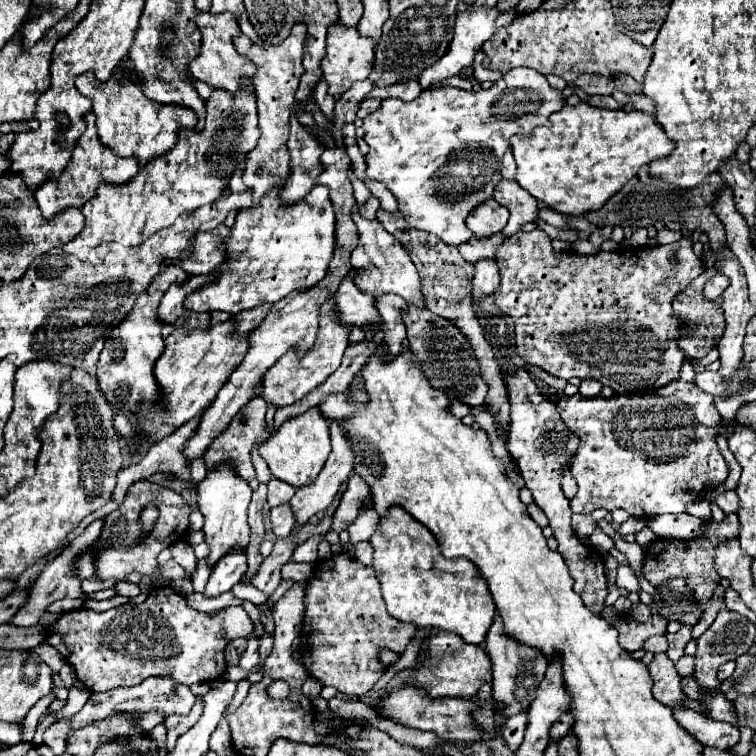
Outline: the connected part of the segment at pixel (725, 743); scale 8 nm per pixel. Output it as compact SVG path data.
M674 708L674 714L676 720L680 720L680 724L686 726L688 732L704 746L729 750L731 744L740 742L740 730L728 722L712 722L696 710Z

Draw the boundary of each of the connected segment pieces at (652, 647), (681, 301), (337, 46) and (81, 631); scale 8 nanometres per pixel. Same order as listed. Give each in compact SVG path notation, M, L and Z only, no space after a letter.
M656 636L656 638L650 638L650 642L648 642L648 644L644 644L644 650L646 650L646 652L652 652L652 654L666 652L666 650L668 650L666 636Z
M712 266L696 278L686 290L682 290L674 300L672 307L674 312L684 320L690 322L692 326L688 328L688 336L682 338L680 350L688 354L688 358L704 358L720 340L724 334L724 314L720 308L715 308L714 304L707 301L702 294L704 282L718 270L718 266Z
M338 24L332 26L332 30L328 30L326 56L322 60L322 72L324 72L324 80L328 84L328 94L340 96L356 80L366 80L372 72L372 64L374 64L374 46L372 46L372 42L368 42L368 38L360 38L358 30L348 30Z
M152 588L148 598L142 604L122 604L118 608L106 612L94 612L88 608L64 612L56 618L56 622L48 628L48 644L54 646L66 662L70 662L76 670L78 680L92 692L106 692L118 686L130 688L138 686L150 676L172 676L180 684L194 682L214 682L224 674L224 648L228 640L232 640L232 632L241 632L241 637L248 638L254 632L254 624L242 606L232 606L222 610L218 616L208 616L190 608L184 602L184 596L174 588Z

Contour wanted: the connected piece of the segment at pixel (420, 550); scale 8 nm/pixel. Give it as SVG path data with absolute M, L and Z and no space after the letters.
M390 506L388 512L380 516L378 530L370 536L370 544L374 548L372 568L376 570L382 598L386 602L390 616L404 622L412 622L418 628L438 628L438 630L454 632L462 636L466 642L482 642L486 638L486 632L492 626L496 614L496 606L484 578L480 578L480 572L476 572L476 568L466 558L456 558L456 560L444 558L440 554L436 538L428 532L428 528L416 522L400 506Z

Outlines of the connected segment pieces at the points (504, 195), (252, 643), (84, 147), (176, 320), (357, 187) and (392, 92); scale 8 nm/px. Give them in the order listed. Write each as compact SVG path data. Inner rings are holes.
M500 180L494 190L496 202L510 210L510 220L502 230L504 236L516 234L522 224L534 222L538 218L538 202L522 186L516 186L514 180Z
M256 636L248 638L246 652L242 654L240 664L238 664L240 668L244 668L244 670L252 670L254 666L258 666L258 664L260 664L260 658L258 658L258 654L256 654L256 646L258 646L258 638L256 638Z
M94 114L86 116L86 132L78 138L78 142L72 148L72 156L68 166L62 170L58 180L48 180L40 190L34 192L34 198L42 210L42 216L52 220L56 214L60 214L66 208L82 208L90 198L96 196L98 184L106 182L112 186L122 186L128 184L140 170L140 162L136 158L116 158L112 150L108 150L104 144L98 142L96 128L94 128Z
M216 274L192 276L182 286L170 286L160 302L158 320L162 324L172 324L176 328L206 328L210 324L210 314L192 314L190 310L184 310L182 302L192 290L212 282L214 278Z
M352 166L348 169L347 174L352 182L356 203L359 206L361 206L364 202L365 197L370 196L370 192L369 192L368 188L366 188L365 184L354 176Z
M412 78L412 80L406 80L406 82L398 82L398 84L392 84L390 86L375 87L367 97L377 98L384 100L384 98L400 98L400 100L414 100L420 96L424 88L420 86L420 80L418 78Z

